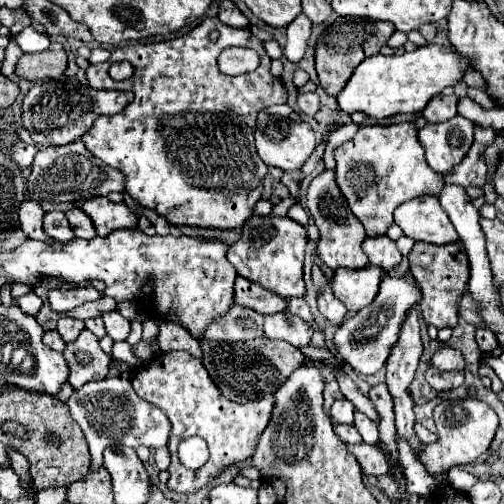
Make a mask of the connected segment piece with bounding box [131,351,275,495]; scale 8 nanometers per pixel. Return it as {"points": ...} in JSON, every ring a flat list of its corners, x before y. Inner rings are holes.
{"points":[[161,351,155,357,151,357,151,361,131,371,131,385,137,391,137,395,157,405,159,409,163,409,173,425,171,437,169,437,171,465,169,465,167,487,173,493,183,493,183,495,197,493,201,487,205,487,211,479,223,473,227,467,247,461,255,453,257,441,261,433,265,431,273,405,275,405,275,397,271,393,255,401,235,403,223,397,217,385,211,385,209,381,203,381,195,375,207,375,207,369,203,367,201,359,197,359,189,351,167,351,167,353],[193,435,207,439,207,445,211,451,209,461,201,469,195,469,195,471,181,465,177,457,179,443],[211,435,213,435,213,441,211,441]]}

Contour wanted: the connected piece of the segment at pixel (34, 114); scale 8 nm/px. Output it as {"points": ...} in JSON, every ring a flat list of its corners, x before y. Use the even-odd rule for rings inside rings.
{"points":[[37,81,23,99,23,125,35,145,65,145,81,139,101,115,115,115,133,99,125,91,97,91,89,85,67,81]]}

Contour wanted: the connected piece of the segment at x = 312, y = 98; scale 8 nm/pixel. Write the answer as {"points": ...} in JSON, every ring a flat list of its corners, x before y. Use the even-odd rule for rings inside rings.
{"points":[[311,91,311,93,299,93,297,95,297,105,299,105,299,109,305,115,313,117,317,113,317,109,319,109,319,97,317,97,315,91]]}

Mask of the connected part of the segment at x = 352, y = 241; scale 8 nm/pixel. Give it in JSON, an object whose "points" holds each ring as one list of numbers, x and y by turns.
{"points":[[323,169,321,173,317,173,313,177,313,181,307,189,307,209,319,229,317,255,329,269,337,269,337,267,361,269,361,267,369,265,367,257,361,249,361,243,367,237,365,229,363,229,361,221,357,221,357,217,353,217,353,211,349,209,349,205,345,205,345,197,341,197,341,191,337,189,333,169]]}

